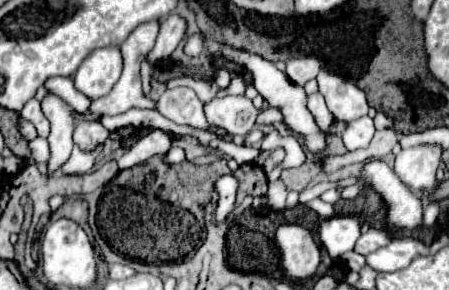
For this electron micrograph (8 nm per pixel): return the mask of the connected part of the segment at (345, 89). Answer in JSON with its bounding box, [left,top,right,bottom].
[316,69,370,122]

